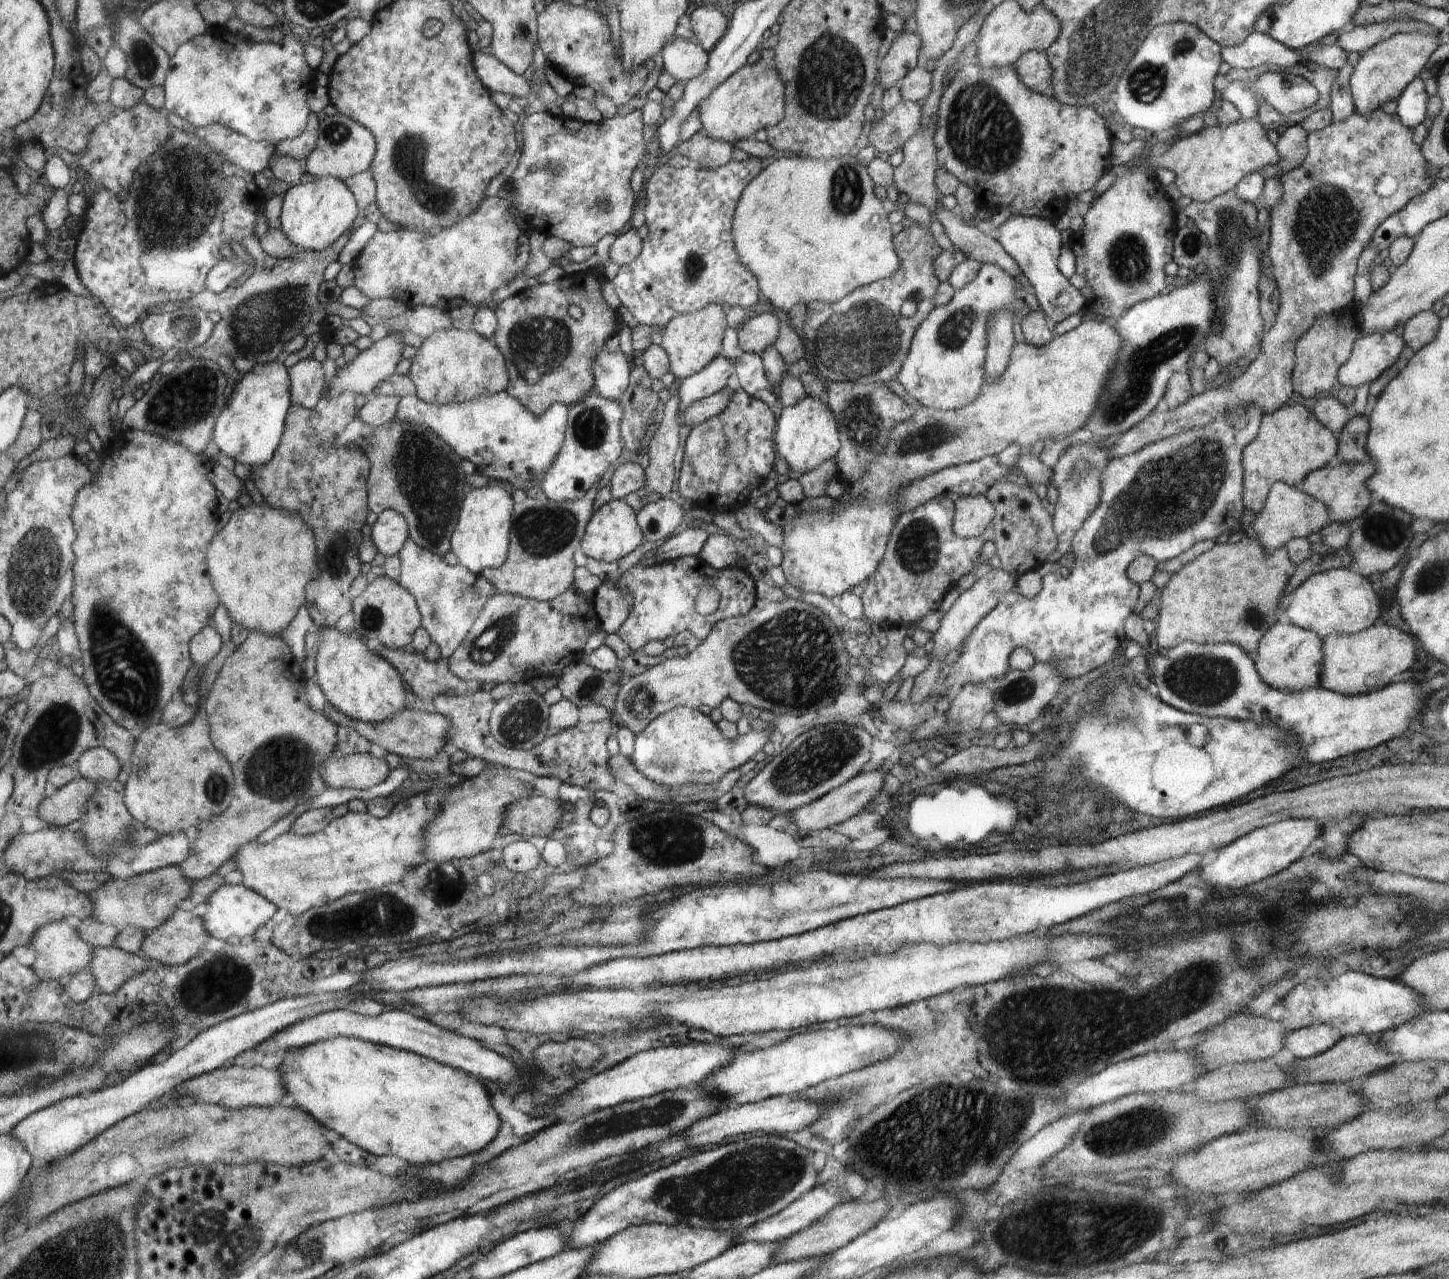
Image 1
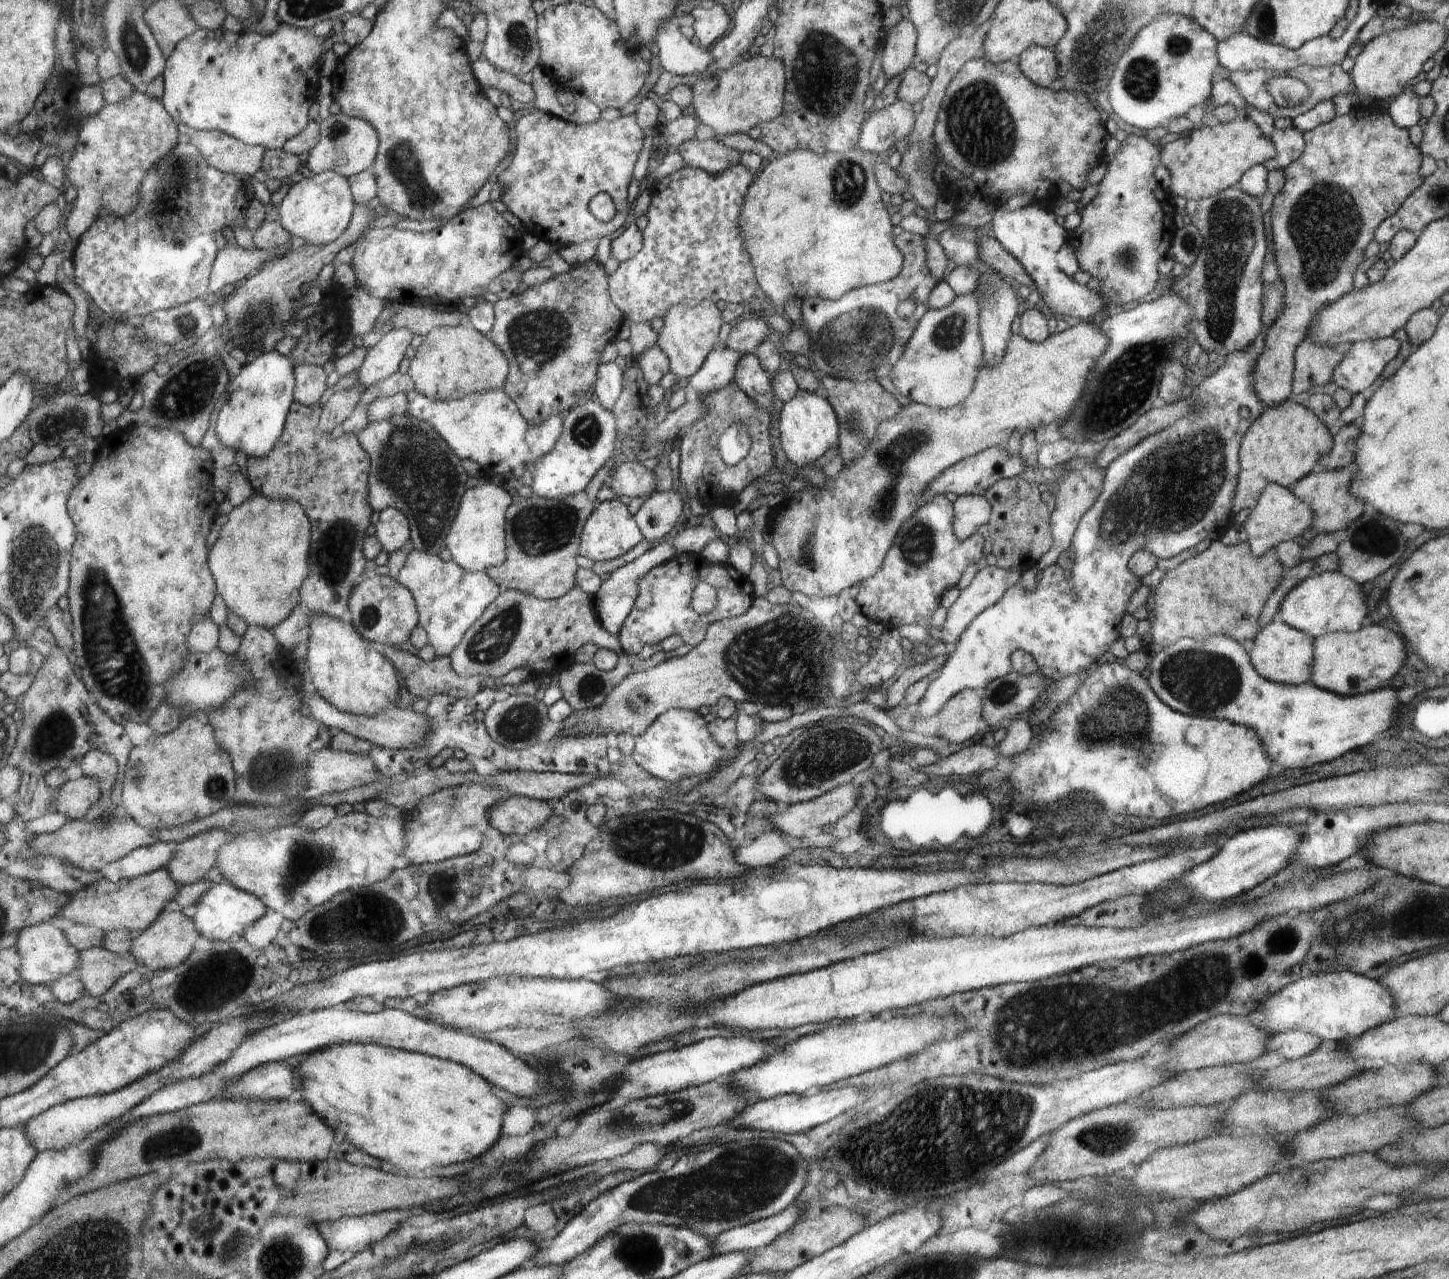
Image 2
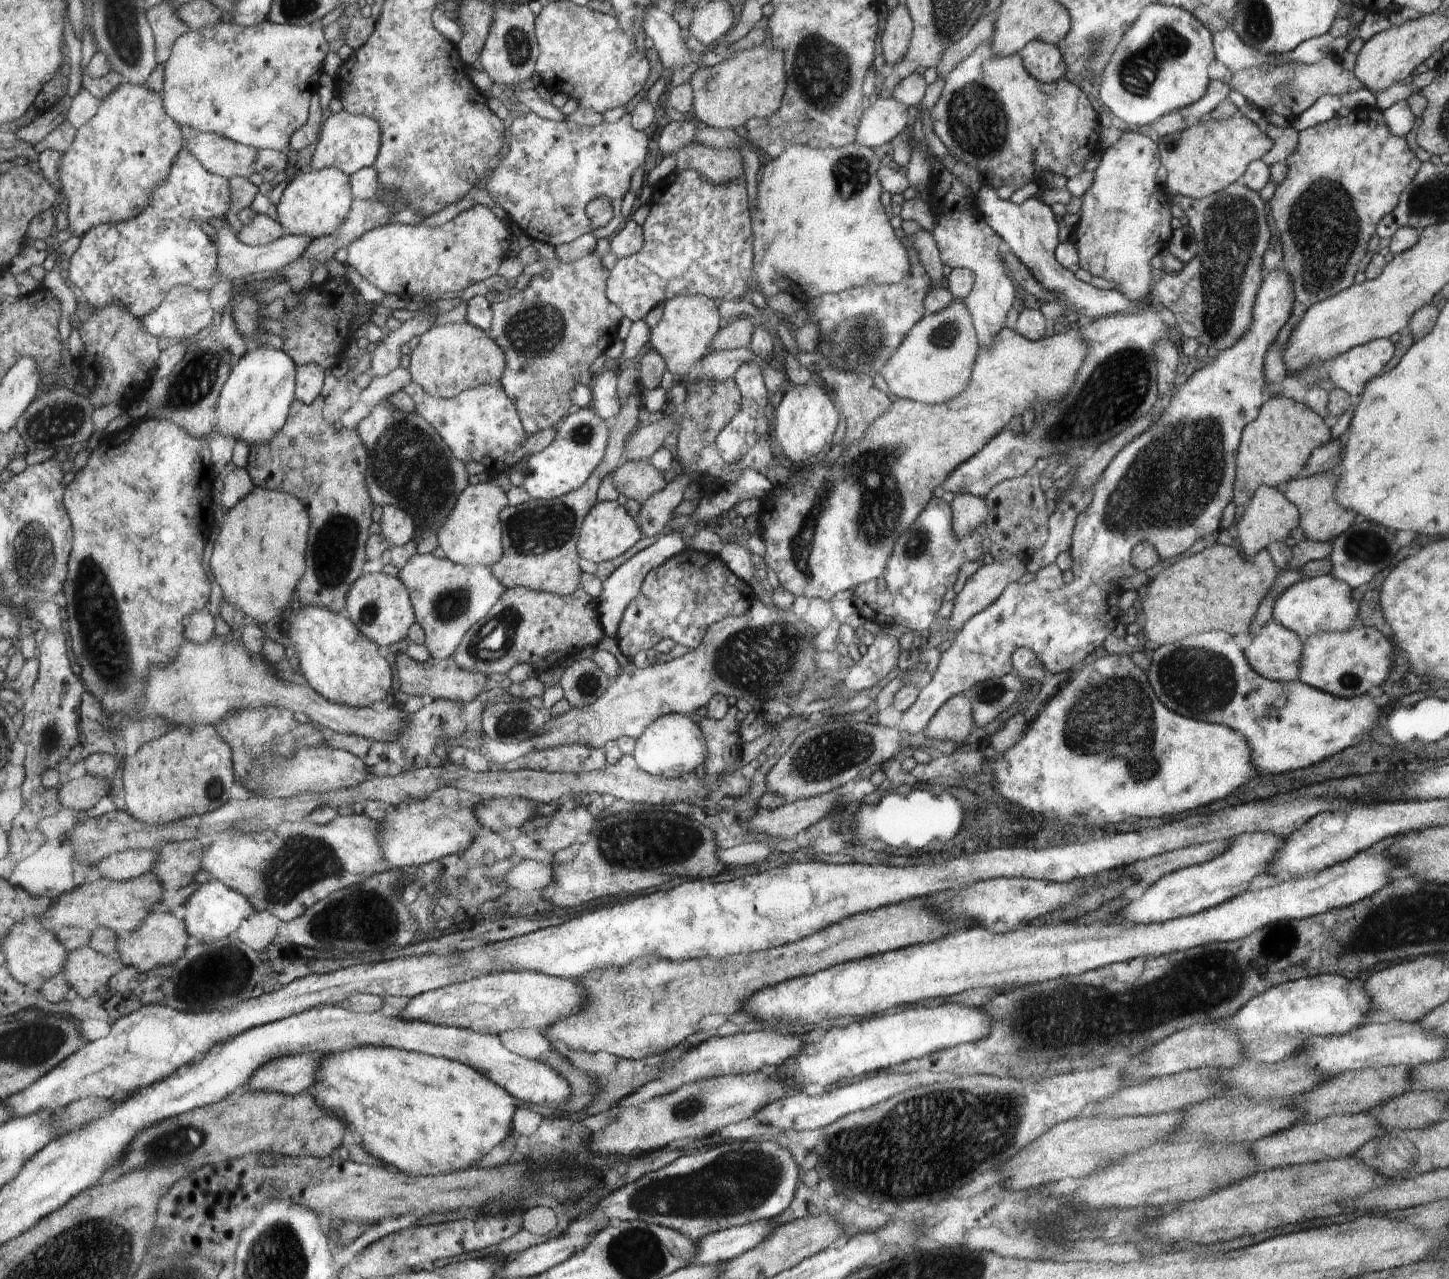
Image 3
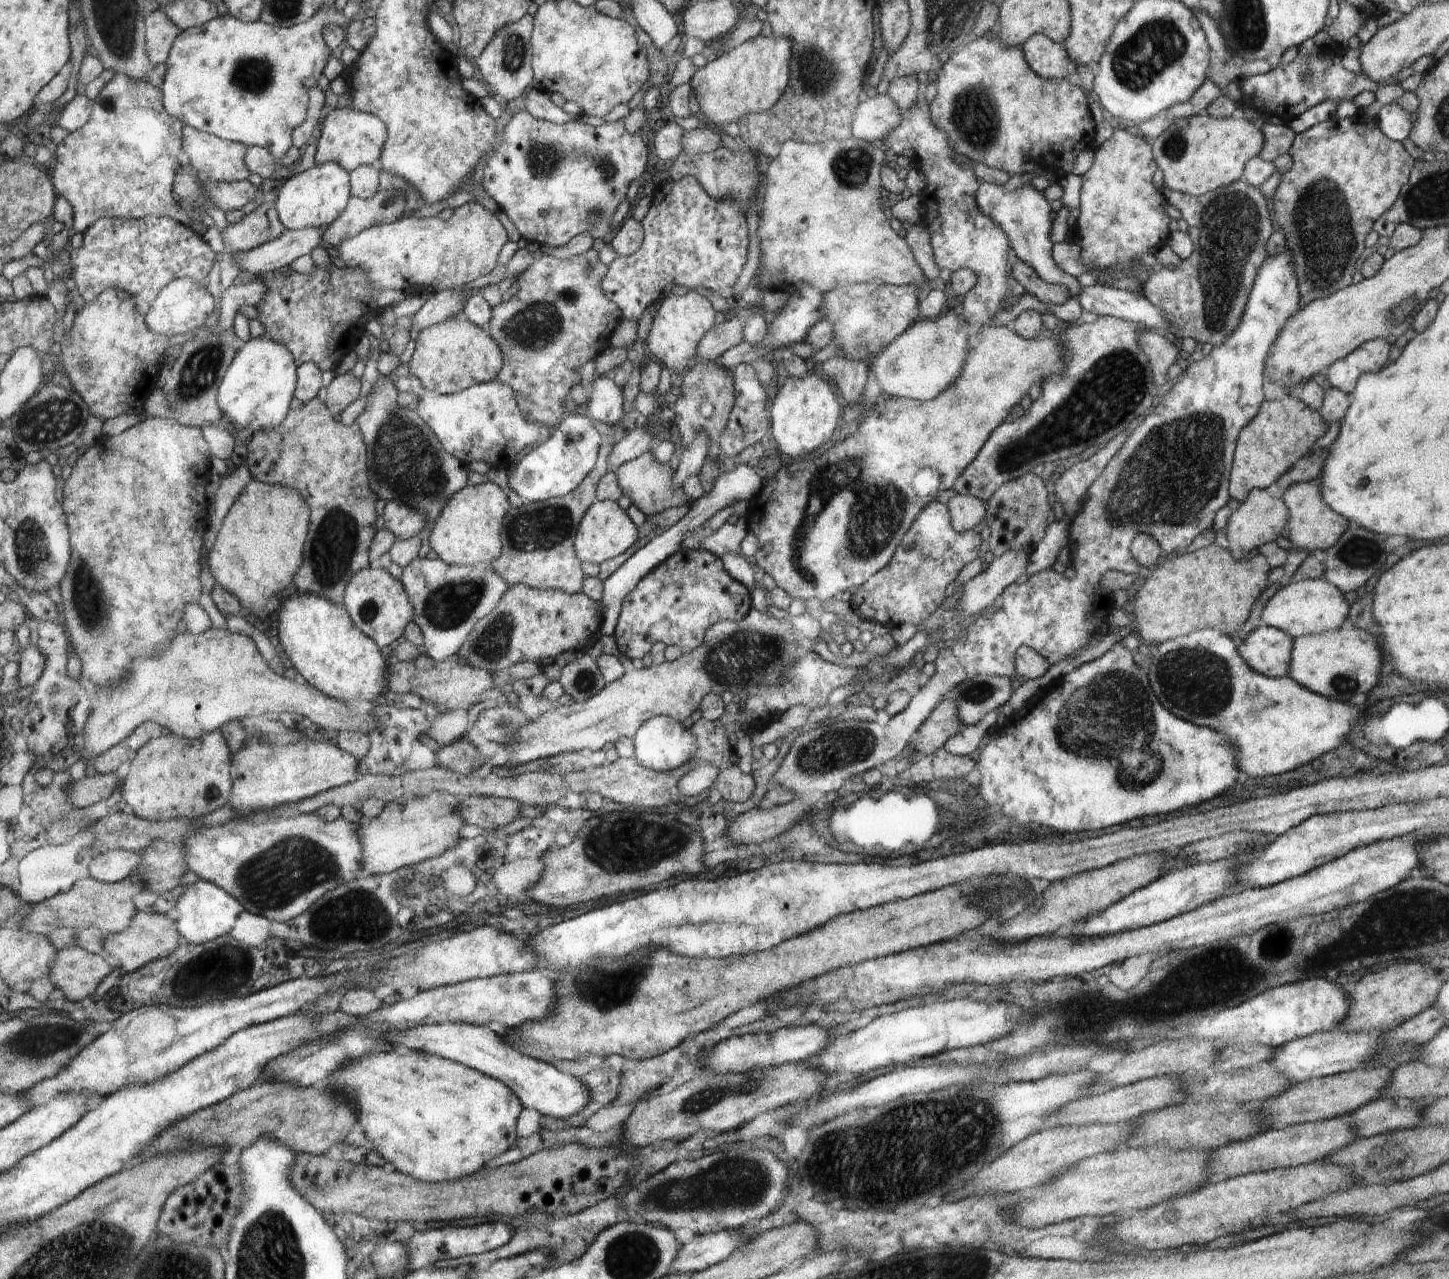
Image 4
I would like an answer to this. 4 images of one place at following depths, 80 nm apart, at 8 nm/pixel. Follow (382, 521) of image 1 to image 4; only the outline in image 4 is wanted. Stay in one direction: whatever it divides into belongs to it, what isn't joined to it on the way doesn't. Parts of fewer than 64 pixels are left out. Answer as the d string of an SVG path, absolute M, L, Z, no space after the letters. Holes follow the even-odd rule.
M386 501L384 507L384 528L397 539L408 540L419 535L425 528L426 517L422 511L413 509L396 501Z

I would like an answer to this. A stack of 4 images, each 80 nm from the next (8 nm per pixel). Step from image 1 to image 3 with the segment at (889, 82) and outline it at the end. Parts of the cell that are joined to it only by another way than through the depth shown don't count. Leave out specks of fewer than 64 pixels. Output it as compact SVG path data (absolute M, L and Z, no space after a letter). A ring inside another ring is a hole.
M897 4L891 10L886 10L886 26L882 35L882 50L887 69L898 64L911 44L914 22L904 4Z

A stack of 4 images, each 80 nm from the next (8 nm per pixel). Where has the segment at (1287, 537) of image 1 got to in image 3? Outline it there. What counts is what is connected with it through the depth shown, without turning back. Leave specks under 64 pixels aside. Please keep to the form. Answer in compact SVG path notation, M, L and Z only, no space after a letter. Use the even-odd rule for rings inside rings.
M1260 486L1255 489L1252 502L1244 507L1244 512L1236 525L1233 525L1232 532L1236 539L1239 551L1245 557L1254 557L1268 544L1283 542L1294 528L1298 526L1298 509L1285 494L1278 492L1276 487Z

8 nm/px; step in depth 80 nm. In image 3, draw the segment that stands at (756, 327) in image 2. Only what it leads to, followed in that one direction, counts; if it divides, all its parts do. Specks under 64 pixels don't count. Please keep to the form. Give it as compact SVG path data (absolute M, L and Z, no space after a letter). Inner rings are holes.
M748 316L731 319L724 330L716 332L716 336L712 338L712 352L749 348L755 325L756 322Z

